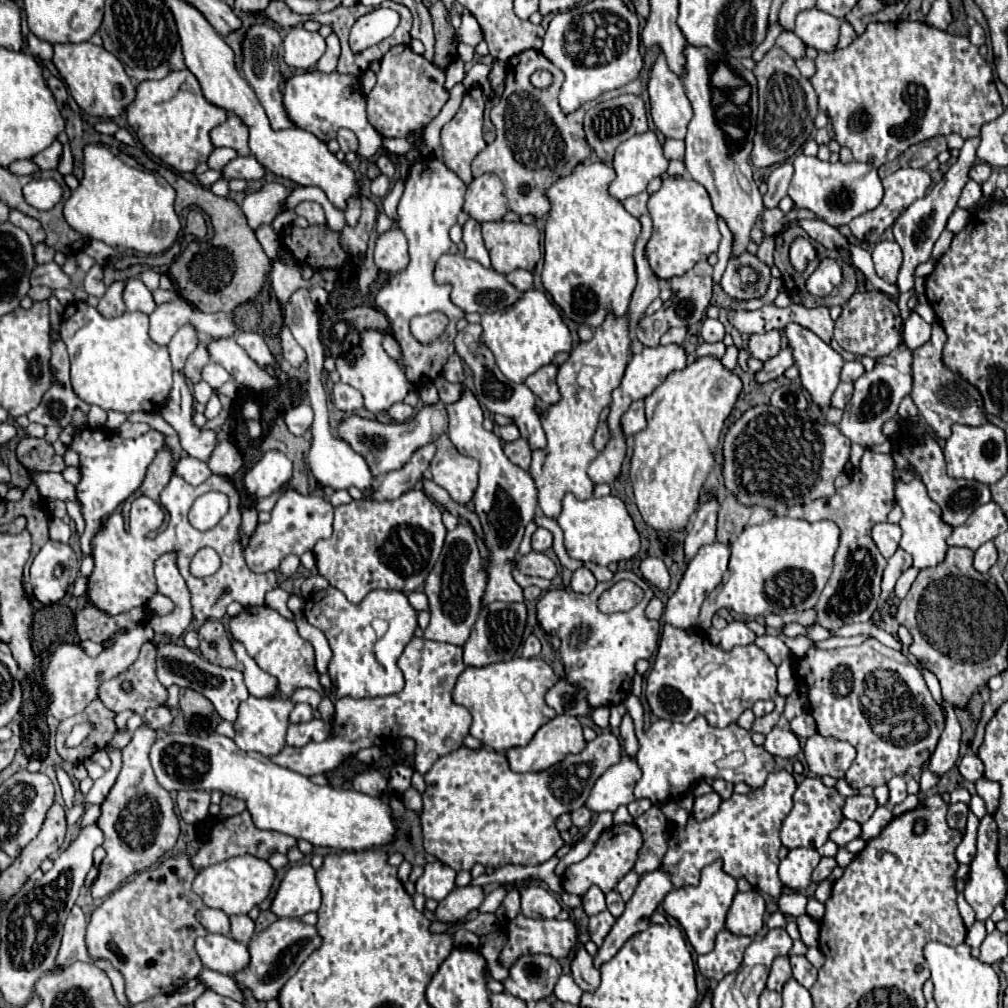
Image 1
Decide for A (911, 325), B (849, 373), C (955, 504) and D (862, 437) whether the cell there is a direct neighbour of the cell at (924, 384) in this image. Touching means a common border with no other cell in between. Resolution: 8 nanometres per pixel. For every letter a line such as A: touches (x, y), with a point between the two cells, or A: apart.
A: touches (926, 341)
B: apart
C: touches (934, 435)
D: touches (912, 384)

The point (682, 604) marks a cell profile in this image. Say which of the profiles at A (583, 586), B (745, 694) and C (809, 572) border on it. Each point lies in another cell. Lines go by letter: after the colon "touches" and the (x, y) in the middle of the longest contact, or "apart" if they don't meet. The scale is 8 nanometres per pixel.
A: apart
B: touches (674, 626)
C: touches (715, 586)

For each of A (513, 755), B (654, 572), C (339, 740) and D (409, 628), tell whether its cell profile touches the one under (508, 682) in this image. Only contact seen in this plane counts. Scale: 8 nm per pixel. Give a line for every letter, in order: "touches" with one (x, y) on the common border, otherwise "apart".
A: touches (532, 737)
B: apart
C: touches (460, 704)
D: apart

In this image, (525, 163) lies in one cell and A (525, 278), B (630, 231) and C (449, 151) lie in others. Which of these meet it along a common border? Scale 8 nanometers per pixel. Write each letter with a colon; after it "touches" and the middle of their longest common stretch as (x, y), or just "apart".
A: apart
B: touches (561, 178)
C: touches (474, 158)

